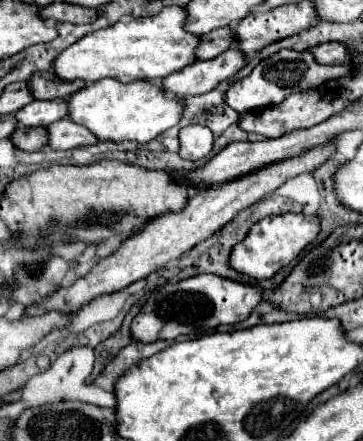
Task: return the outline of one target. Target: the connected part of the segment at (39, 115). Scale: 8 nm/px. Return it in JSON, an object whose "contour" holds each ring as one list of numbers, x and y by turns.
{"contour":[[55,99,55,101,31,101,25,105,21,111,17,111,17,121,25,127,37,127,43,125,47,127,53,121,65,119,65,99]]}

